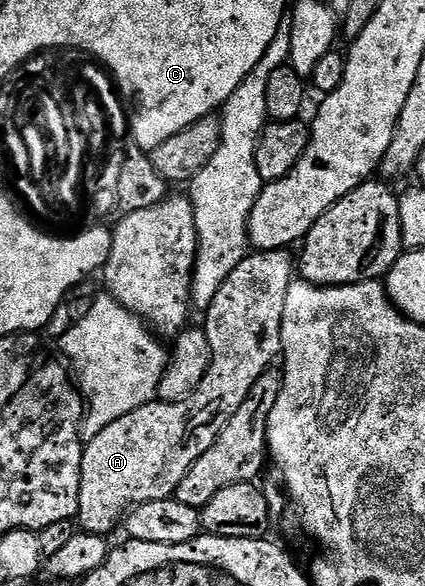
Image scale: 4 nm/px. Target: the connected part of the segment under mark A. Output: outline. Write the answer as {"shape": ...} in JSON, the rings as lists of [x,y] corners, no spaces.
{"shape":[[[286,250],[277,252],[251,251],[224,278],[224,286],[216,290],[216,298],[204,310],[204,327],[208,346],[212,350],[212,358],[204,378],[198,389],[182,400],[171,404],[151,402],[132,410],[132,414],[124,414],[124,418],[116,418],[100,434],[89,437],[82,450],[82,473],[80,474],[80,498],[76,524],[83,533],[109,537],[114,527],[123,523],[124,517],[131,508],[139,504],[169,500],[174,491],[184,482],[184,474],[192,470],[196,458],[204,454],[216,442],[216,438],[228,426],[232,414],[240,410],[240,406],[248,398],[252,386],[279,359],[282,350],[282,323],[284,322],[284,298],[288,298],[288,286],[296,276],[296,260]]]}

